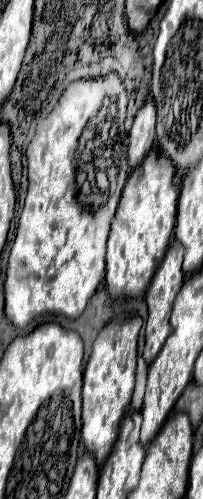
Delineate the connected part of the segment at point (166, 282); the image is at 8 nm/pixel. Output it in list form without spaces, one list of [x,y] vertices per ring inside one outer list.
[[[176,240],[170,244],[158,272],[154,274],[152,278],[152,284],[146,292],[146,304],[148,304],[148,322],[146,322],[146,348],[144,348],[144,360],[150,364],[160,348],[164,346],[168,334],[172,332],[170,328],[170,312],[172,312],[172,304],[174,304],[174,298],[178,294],[178,290],[182,288],[182,282],[184,282],[184,272],[182,272],[182,258],[184,258],[184,248],[182,244],[178,244]]]

